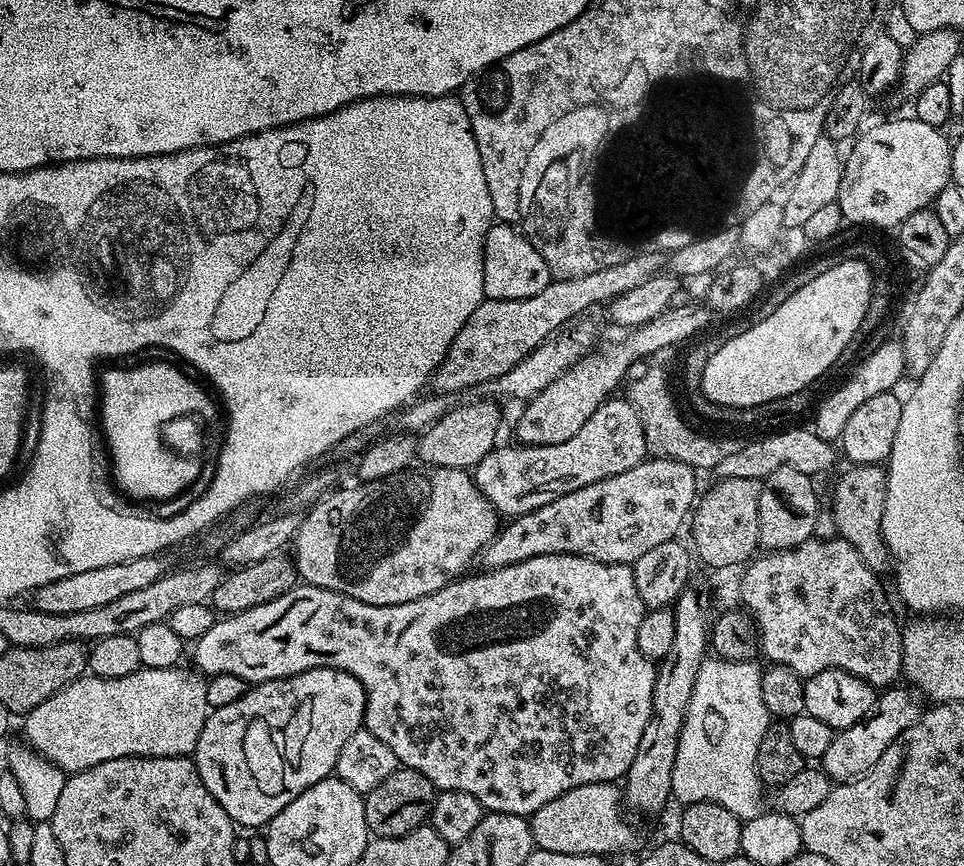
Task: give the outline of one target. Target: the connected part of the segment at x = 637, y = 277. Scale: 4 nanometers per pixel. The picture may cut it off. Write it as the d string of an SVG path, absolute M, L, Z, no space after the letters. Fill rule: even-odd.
M667 253L638 254L630 257L626 262L608 266L605 270L596 270L580 278L553 279L541 293L534 294L531 298L484 299L478 308L474 310L474 313L470 314L466 322L463 323L462 329L455 336L450 350L447 351L446 358L435 370L430 381L431 387L436 387L433 389L437 395L453 396L452 394L456 392L478 384L481 384L481 386L487 385L514 368L524 357L528 356L528 353L547 341L554 334L552 332L592 307L595 303L610 302L618 294L626 293L626 291L644 284L650 278L660 275L668 267L669 257Z

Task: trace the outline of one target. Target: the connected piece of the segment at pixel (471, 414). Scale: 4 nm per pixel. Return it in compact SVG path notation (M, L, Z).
M488 398L485 399L476 400L473 404L462 404L458 408L451 407L438 422L434 422L419 433L416 442L416 460L429 468L475 469L476 464L482 462L482 458L486 458L486 454L490 454L492 449L497 447L496 435L500 432L500 408L496 404L491 404L491 402L496 402Z

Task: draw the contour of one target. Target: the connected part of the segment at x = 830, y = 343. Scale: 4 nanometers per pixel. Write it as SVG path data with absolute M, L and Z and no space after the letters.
M837 259L836 264L830 265L818 278L794 291L770 317L738 333L736 338L721 343L706 365L701 382L702 395L712 404L724 408L757 408L817 383L823 372L837 367L840 355L866 318L874 277L868 265L867 259Z

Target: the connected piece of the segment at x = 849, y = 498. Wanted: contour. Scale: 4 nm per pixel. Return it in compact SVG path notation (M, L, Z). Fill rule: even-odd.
M857 464L845 469L832 488L830 504L839 539L850 542L850 546L858 550L862 562L866 562L866 566L870 566L873 572L883 573L883 568L890 564L888 548L882 538L882 514L888 477L885 469L878 464Z

